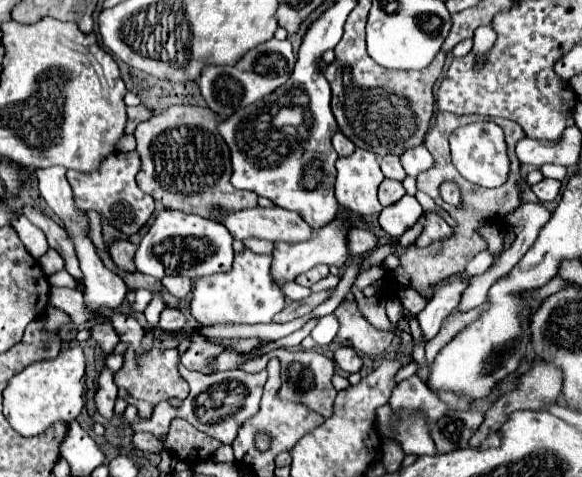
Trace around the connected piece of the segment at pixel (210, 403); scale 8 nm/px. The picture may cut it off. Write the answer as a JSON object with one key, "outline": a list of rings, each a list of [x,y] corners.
{"outline":[[[182,363],[178,365],[178,371],[190,385],[190,395],[186,397],[186,401],[182,401],[182,405],[176,407],[176,409],[169,406],[167,400],[161,401],[156,405],[152,419],[134,423],[134,431],[150,431],[156,437],[160,437],[162,433],[167,433],[169,422],[179,417],[186,419],[198,431],[218,439],[220,443],[232,445],[240,425],[246,419],[250,419],[254,413],[258,413],[262,387],[264,387],[264,383],[268,379],[268,373],[266,371],[246,373],[242,369],[232,369],[232,371],[220,371],[220,373],[214,373],[214,375],[202,375],[202,373],[188,371]]]}

